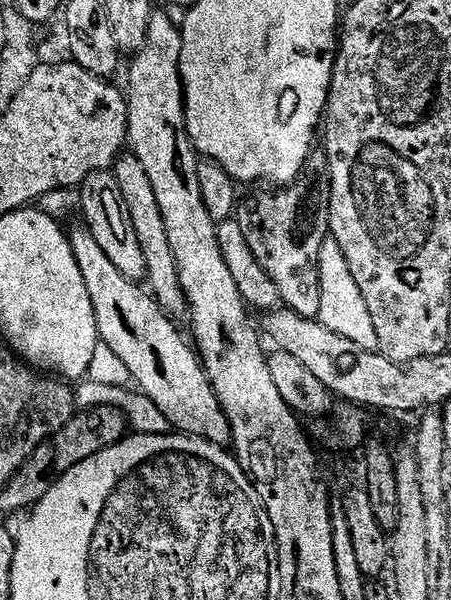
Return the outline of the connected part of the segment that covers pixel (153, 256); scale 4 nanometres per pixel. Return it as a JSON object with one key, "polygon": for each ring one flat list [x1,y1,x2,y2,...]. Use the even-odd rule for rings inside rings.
{"polygon":[[125,152,116,160,111,174,118,180,118,189,122,192,122,200,130,212,130,224,134,224,134,232,138,236,138,244,142,247,142,256,146,256,147,289,156,303,169,316,183,315,188,308,188,301,178,280,178,264,174,264,174,252,170,252,170,240,166,240,166,224,162,220,162,208,158,208,158,200,154,196,154,187,150,185,150,176,146,176,146,168,142,168,142,160,131,152]]}

